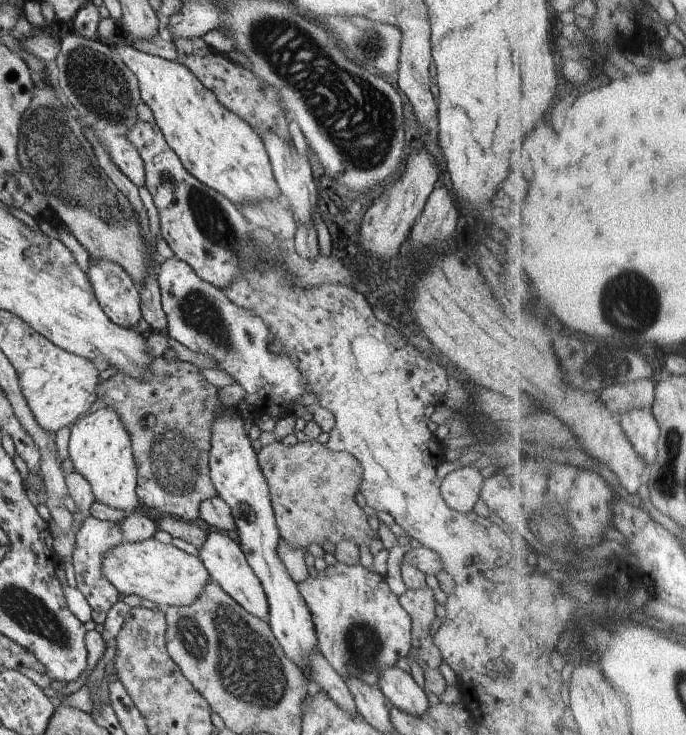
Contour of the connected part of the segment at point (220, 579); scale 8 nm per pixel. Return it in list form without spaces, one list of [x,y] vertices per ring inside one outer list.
[[[207,529],[207,538],[199,550],[199,558],[208,570],[211,580],[217,583],[226,595],[229,595],[241,608],[244,608],[251,616],[268,621],[269,605],[262,584],[252,571],[246,556],[242,551],[238,539],[226,532]]]

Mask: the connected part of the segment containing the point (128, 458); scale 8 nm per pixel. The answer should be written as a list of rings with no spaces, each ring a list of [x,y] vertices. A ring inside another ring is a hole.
[[[101,406],[94,414],[78,420],[70,430],[68,451],[75,472],[86,480],[95,501],[126,512],[135,513],[139,510],[137,467],[133,460],[131,437],[115,411]]]

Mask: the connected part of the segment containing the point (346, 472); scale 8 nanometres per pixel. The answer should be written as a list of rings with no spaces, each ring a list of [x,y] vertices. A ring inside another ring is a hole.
[[[308,439],[293,447],[281,442],[268,444],[257,454],[257,462],[264,470],[279,534],[291,546],[306,550],[313,542],[322,546],[326,539],[333,544],[354,540],[358,546],[379,542],[378,532],[368,526],[364,511],[354,499],[363,471],[353,455],[330,451],[316,439]]]

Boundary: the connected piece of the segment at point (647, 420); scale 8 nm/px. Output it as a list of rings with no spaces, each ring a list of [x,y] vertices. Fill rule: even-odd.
[[[652,407],[634,409],[624,416],[623,426],[638,452],[654,465],[660,455],[662,426]]]

